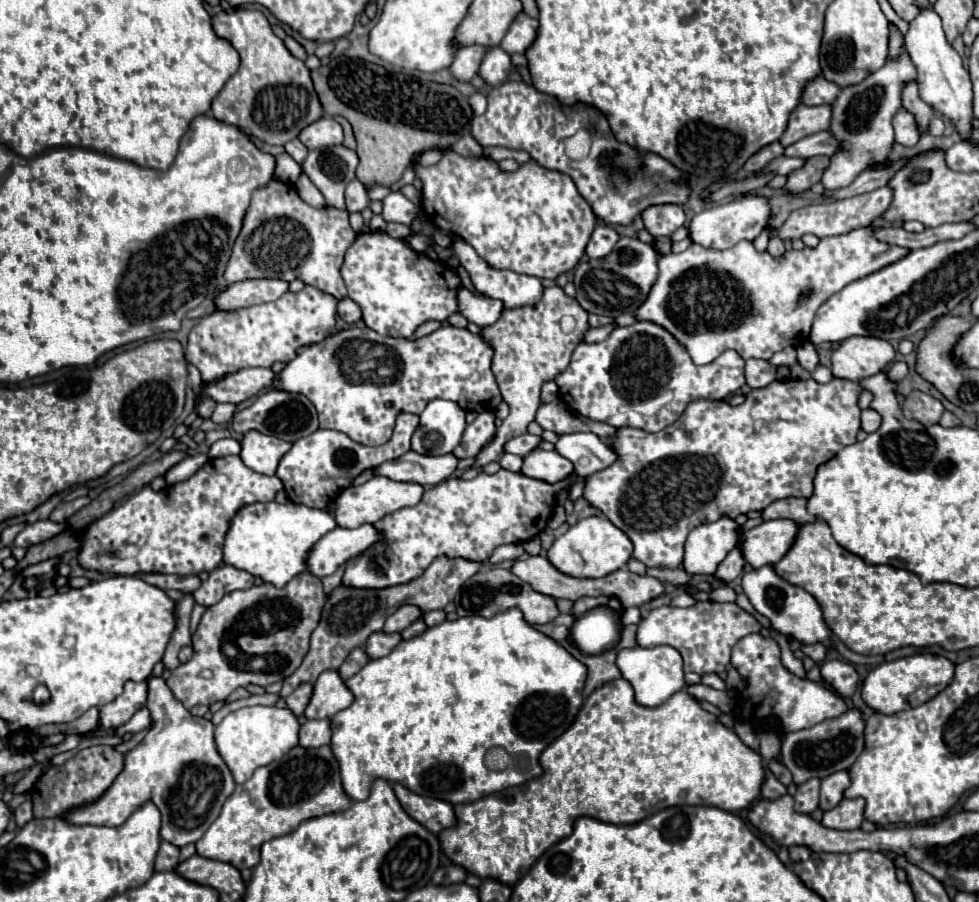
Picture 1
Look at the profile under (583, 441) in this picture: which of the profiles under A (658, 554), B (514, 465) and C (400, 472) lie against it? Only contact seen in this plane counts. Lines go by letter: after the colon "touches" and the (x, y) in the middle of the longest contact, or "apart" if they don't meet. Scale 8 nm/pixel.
A: touches (609, 465)
B: apart
C: apart

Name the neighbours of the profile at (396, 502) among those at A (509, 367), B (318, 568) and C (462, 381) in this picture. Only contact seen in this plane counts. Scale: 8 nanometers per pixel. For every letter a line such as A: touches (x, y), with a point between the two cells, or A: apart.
A: apart
B: touches (355, 527)
C: apart

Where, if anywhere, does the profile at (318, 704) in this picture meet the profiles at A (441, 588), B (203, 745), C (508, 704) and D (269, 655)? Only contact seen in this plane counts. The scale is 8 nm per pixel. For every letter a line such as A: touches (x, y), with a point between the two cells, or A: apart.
A: touches (322, 672)
B: apart
C: touches (350, 704)
D: apart

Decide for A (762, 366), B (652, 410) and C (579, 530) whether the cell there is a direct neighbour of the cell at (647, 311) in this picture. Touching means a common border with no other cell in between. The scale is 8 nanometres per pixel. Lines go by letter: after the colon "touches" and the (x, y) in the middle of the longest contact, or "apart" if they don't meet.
A: touches (757, 358)
B: touches (687, 349)
C: apart

